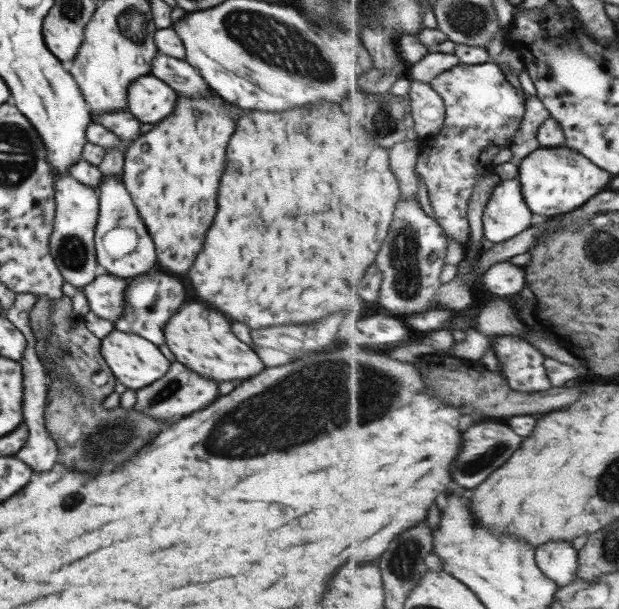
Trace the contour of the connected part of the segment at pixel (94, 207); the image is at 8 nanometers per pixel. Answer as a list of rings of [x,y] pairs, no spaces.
[[[69,174],[55,181],[55,219],[50,235],[50,254],[54,256],[63,281],[80,290],[96,279],[98,259],[95,250],[95,229],[99,217],[97,190],[79,183]]]

